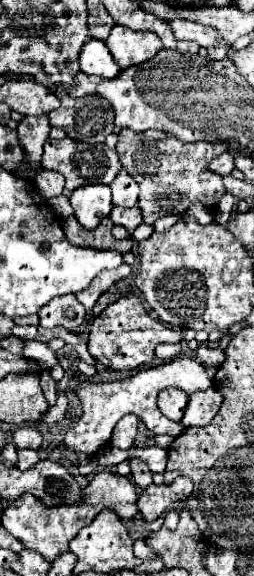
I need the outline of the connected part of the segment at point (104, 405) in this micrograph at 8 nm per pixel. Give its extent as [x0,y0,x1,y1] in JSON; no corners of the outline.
[64,357,212,455]

